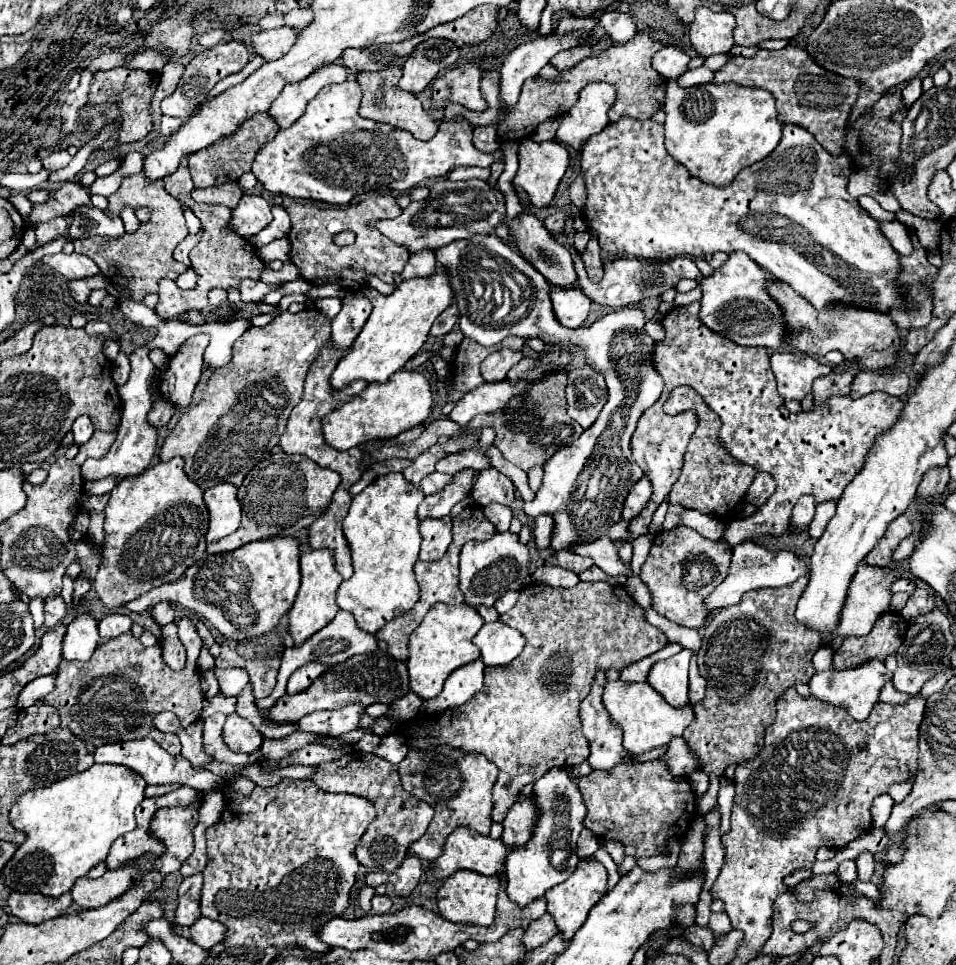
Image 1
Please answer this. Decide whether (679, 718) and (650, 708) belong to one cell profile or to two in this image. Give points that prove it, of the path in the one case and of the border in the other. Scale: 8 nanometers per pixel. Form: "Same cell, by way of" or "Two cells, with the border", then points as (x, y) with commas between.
Same cell, by way of (663, 715)

